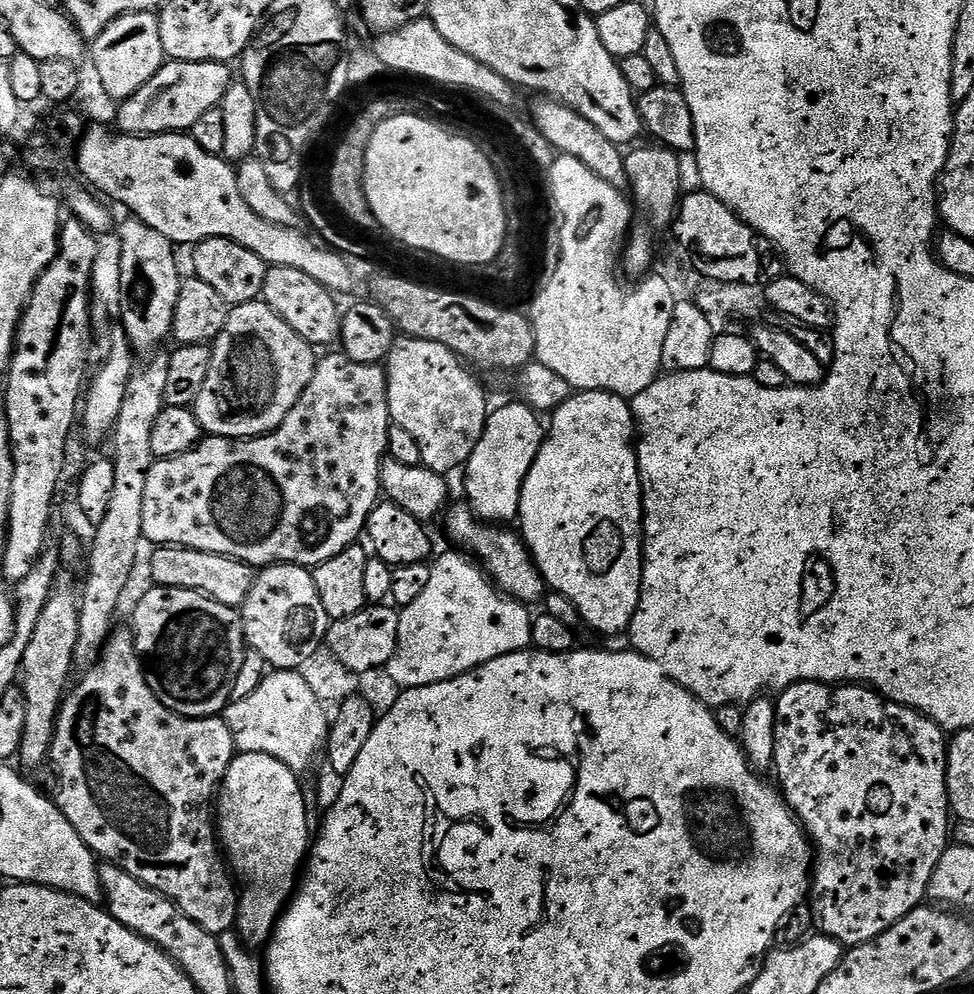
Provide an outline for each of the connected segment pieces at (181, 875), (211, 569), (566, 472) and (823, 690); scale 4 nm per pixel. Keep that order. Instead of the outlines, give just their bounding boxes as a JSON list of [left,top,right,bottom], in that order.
[[50,627,238,938],[148,546,257,609],[518,391,644,633],[774,680,950,946]]

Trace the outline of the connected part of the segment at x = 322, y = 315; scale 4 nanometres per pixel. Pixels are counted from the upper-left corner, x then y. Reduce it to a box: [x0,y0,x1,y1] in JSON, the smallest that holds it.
[262,266,342,345]

